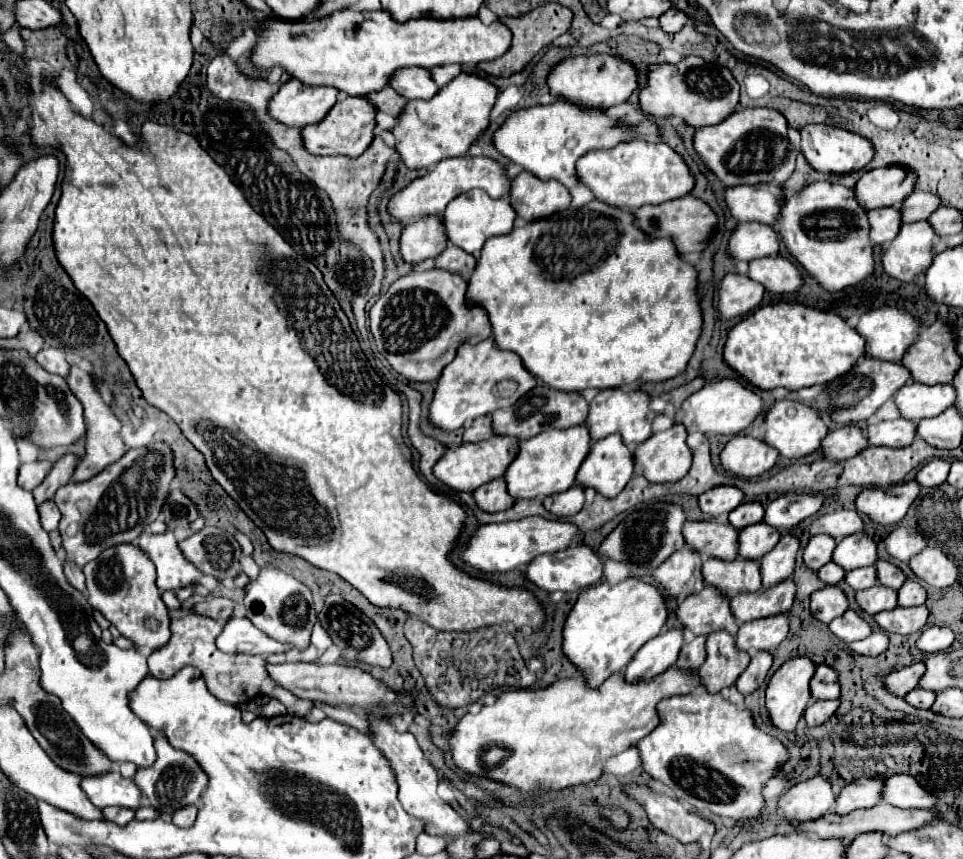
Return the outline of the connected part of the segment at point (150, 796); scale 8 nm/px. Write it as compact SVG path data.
M159 732L155 734L155 750L157 750L155 764L151 768L139 768L133 780L139 786L141 794L159 814L173 816L175 810L199 802L199 796L207 786L207 776L203 776L203 770L199 768L199 764L195 764L195 760L191 760L191 756L171 748L171 744L167 744L167 740L159 736Z

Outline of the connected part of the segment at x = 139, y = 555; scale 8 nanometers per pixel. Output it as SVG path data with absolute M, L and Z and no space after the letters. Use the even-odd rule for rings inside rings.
M119 544L105 550L97 562L87 564L83 574L87 578L89 604L97 608L121 632L121 636L131 640L137 650L147 648L155 652L169 642L167 606L161 600L161 590L155 586L155 566L145 552L139 552L133 544Z

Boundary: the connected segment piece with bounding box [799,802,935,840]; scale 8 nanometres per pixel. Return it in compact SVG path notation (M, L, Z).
M877 804L875 808L869 810L855 810L847 816L835 816L833 812L829 816L823 816L811 824L801 824L799 828L817 836L817 838L839 838L839 840L853 840L859 834L865 832L879 832L883 836L895 836L899 832L911 830L911 828L919 828L919 824L927 824L935 820L935 812L933 810L901 810L901 808L891 808L889 804Z

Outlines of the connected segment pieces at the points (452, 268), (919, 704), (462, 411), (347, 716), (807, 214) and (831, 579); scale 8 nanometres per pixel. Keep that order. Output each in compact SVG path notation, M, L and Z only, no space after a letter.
M451 244L435 258L435 268L459 274L463 280L469 280L471 272L475 270L477 260L467 254L467 252L459 252L459 248L451 248Z
M915 688L905 696L905 702L915 708L931 708L931 704L935 702L935 694L927 692L923 688Z
M491 338L483 344L463 344L459 348L459 356L451 364L445 366L435 384L433 402L429 406L429 424L441 428L445 432L453 432L471 424L479 416L489 416L499 408L513 406L523 394L527 394L535 386L535 378L527 368L523 368L521 360L511 352L499 352Z
M313 702L313 706L317 708L323 708L323 712L333 718L333 720L339 720L339 722L345 722L349 726L357 726L361 728L361 732L367 734L367 720L363 720L361 716L353 714L353 710L349 706L331 706L331 704L321 704L321 702Z
M813 182L805 186L799 194L783 200L781 216L777 224L773 224L773 230L779 234L787 252L805 268L805 272L821 288L829 292L837 292L839 288L857 284L859 280L865 280L873 272L873 250L871 250L871 240L867 238L867 216L865 210L859 208L859 204L855 204L851 188L829 182Z
M825 564L823 568L819 568L819 572L817 572L817 578L823 582L823 584L827 584L827 586L835 586L835 584L839 584L841 580L843 580L843 576L845 576L845 570L843 568L839 568L837 564Z

